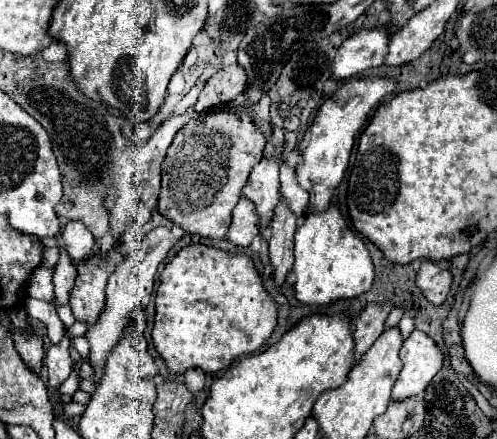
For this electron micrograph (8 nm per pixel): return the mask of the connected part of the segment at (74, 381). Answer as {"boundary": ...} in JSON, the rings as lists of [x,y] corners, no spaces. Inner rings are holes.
{"boundary":[[[73,363],[73,371],[69,375],[69,379],[59,387],[59,393],[65,393],[65,395],[73,395],[77,389],[79,389],[79,381],[81,381],[81,375],[79,375],[79,365]]]}

